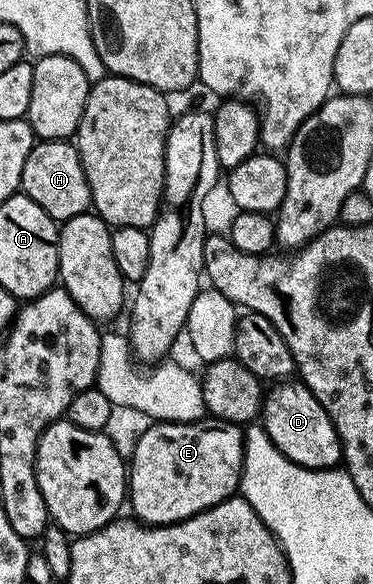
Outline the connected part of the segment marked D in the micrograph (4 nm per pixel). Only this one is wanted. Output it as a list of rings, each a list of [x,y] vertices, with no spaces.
[[[282,381],[265,392],[260,425],[268,433],[272,445],[296,465],[315,469],[334,469],[343,462],[342,442],[320,401],[301,381]]]

